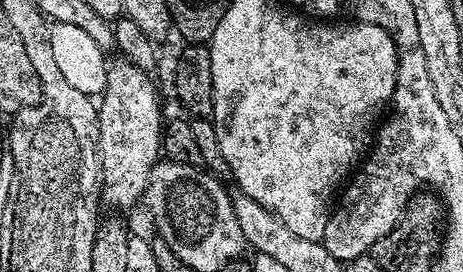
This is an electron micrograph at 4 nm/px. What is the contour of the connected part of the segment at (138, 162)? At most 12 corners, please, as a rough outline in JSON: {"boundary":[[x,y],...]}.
{"boundary":[[108,67],[97,108],[101,200],[144,199],[162,151],[148,71]]}

